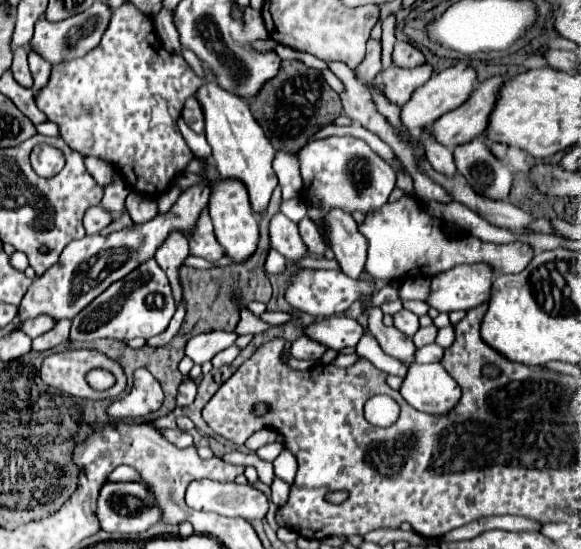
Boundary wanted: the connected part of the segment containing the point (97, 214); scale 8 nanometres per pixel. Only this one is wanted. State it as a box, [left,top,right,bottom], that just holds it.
[84,206,112,234]

